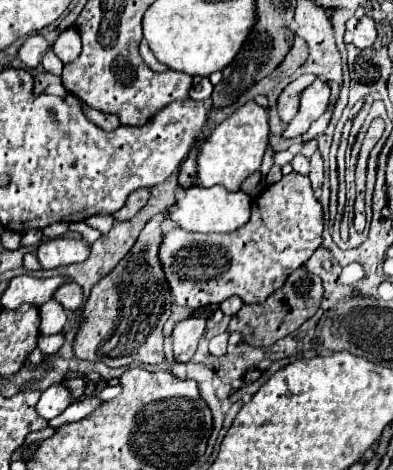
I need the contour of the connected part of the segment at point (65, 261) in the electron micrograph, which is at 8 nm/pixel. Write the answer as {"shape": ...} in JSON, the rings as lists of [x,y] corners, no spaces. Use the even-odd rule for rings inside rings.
{"shape":[[[68,238],[48,240],[38,246],[38,260],[44,270],[84,262],[88,254],[90,254],[90,248],[84,242],[68,240]]]}

